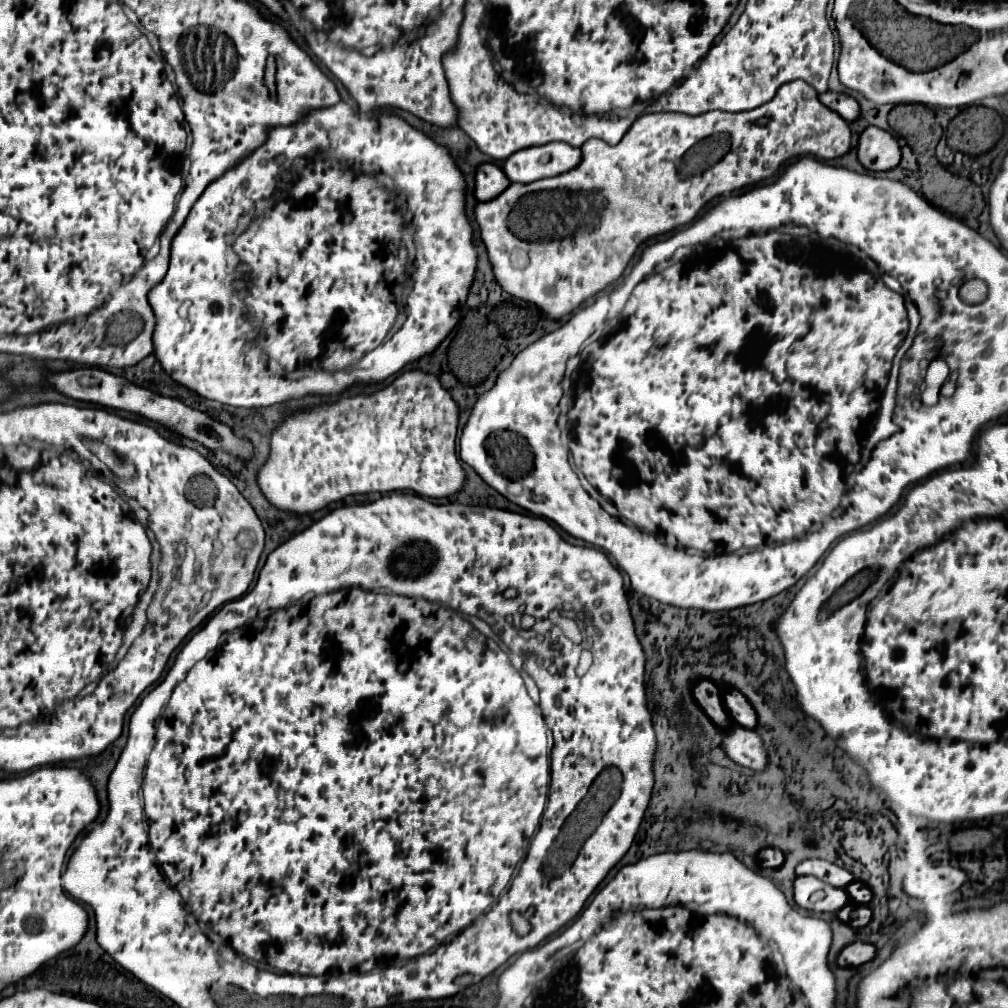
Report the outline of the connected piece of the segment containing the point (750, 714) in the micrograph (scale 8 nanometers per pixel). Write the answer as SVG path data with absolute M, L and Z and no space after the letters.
M724 686L722 694L724 694L724 706L730 712L732 720L744 728L756 728L756 712L750 706L750 702L730 686Z

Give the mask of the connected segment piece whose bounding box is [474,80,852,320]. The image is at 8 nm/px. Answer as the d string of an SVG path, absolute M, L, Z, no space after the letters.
M796 80L796 82L788 82L788 84L780 86L780 92L776 92L776 96L768 104L764 104L760 108L754 108L754 110L748 110L748 112L730 114L730 112L712 110L712 112L706 112L704 116L686 116L686 114L680 114L680 112L662 112L662 114L656 114L656 116L640 116L640 120L636 120L636 124L632 124L632 128L624 134L624 138L616 146L604 144L604 140L588 140L588 144L584 144L584 148L582 148L582 162L576 168L572 168L570 172L560 174L556 178L544 178L544 180L536 180L532 184L510 184L494 200L476 204L474 216L478 220L480 240L486 246L490 266L492 266L494 278L500 284L500 288L506 294L510 294L512 298L518 298L518 300L524 300L528 304L538 306L552 320L560 320L562 316L574 312L584 300L588 300L590 296L596 296L606 286L616 282L622 276L622 272L626 270L628 262L632 260L632 256L636 254L636 250L640 248L642 242L653 236L666 234L666 232L670 232L674 228L680 228L684 224L690 224L692 220L696 219L702 208L710 200L714 200L716 196L730 194L734 190L742 190L742 188L748 188L748 186L756 186L758 182L772 178L780 170L780 166L784 162L792 160L792 158L800 158L800 156L814 156L814 158L820 158L820 160L840 158L850 150L850 142L852 142L852 132L850 132L848 122L840 114L836 114L830 108L826 108L824 104L820 104L818 92L810 84L804 84L802 80Z

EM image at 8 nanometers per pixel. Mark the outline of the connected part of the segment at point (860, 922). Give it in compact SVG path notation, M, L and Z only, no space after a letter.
M846 904L844 908L840 908L838 912L836 912L836 916L840 918L840 920L844 920L844 924L848 924L848 926L852 926L852 928L862 928L862 926L866 926L868 922L870 922L870 918L872 918L872 912L870 912L870 908L868 906L864 906L864 904Z

